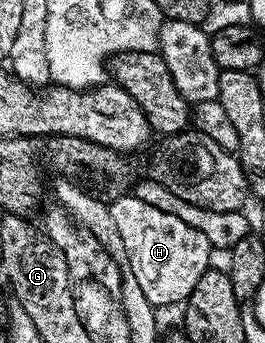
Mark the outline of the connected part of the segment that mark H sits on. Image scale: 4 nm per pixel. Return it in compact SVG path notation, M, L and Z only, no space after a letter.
M133 193L116 196L108 204L108 209L111 221L115 221L115 229L119 229L119 237L123 241L125 259L129 263L128 274L139 281L143 297L147 297L154 309L169 307L172 303L184 304L191 289L195 289L199 277L210 270L211 246L207 237L199 229L193 229L186 222L179 221L178 217L147 205Z

